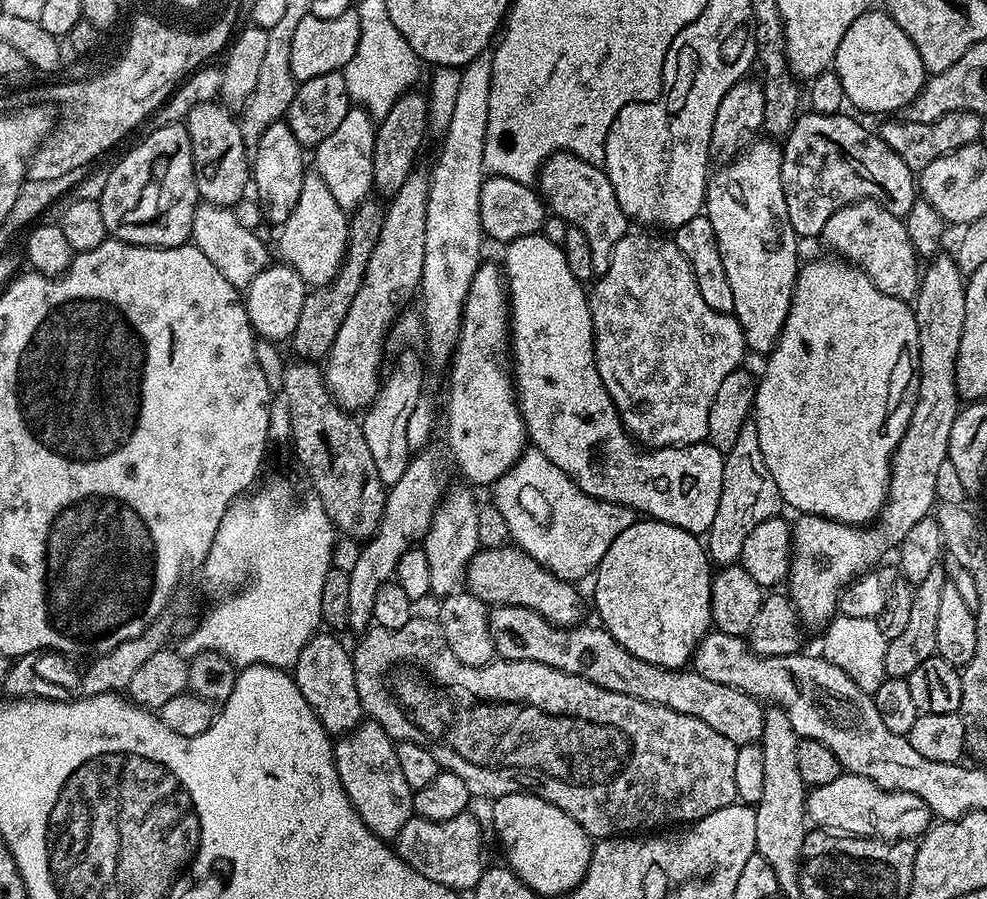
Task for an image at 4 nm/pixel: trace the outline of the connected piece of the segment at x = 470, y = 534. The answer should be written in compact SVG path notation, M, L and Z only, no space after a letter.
M460 492L453 500L445 499L432 516L432 524L424 536L422 547L426 554L426 563L430 566L431 595L443 598L457 591L465 577L468 563L480 548L478 542L478 514L480 508L472 501L468 492Z

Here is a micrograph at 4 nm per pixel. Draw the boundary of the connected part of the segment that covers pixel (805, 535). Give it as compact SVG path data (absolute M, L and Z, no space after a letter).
M937 254L927 261L928 269L923 269L922 275L918 280L918 287L914 297L914 311L916 314L916 325L918 326L918 363L916 363L916 405L910 414L910 422L906 426L906 434L902 434L902 438L898 442L896 452L892 456L892 477L888 480L888 498L884 502L883 508L880 509L878 517L879 522L873 523L871 526L853 526L851 524L839 524L836 520L828 520L824 516L810 516L807 514L797 515L794 523L791 525L792 530L792 561L788 567L788 578L786 581L786 595L792 601L796 608L796 614L800 617L801 625L805 629L817 628L823 629L833 616L837 615L838 605L840 603L840 594L852 583L854 578L859 578L865 572L875 569L881 563L880 559L887 554L888 548L895 549L902 542L902 538L906 538L906 534L910 530L910 526L914 526L917 522L922 522L922 518L926 518L933 511L934 505L937 503L936 491L934 490L934 474L938 474L938 466L942 466L942 462L948 459L948 447L950 446L950 430L954 427L954 418L956 413L960 411L962 405L960 394L956 391L956 359L958 358L958 346L962 346L962 326L966 326L966 280L962 275L959 266L956 264L955 255Z

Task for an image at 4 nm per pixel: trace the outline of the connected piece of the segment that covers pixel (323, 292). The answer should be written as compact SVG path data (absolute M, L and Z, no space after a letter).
M369 198L359 204L351 213L348 221L348 245L342 266L330 283L309 291L298 317L290 345L297 352L297 357L308 362L316 362L327 357L330 346L338 334L338 326L342 326L342 318L346 318L346 310L350 310L350 302L354 302L354 294L358 294L358 286L364 284L366 262L370 262L370 254L374 254L374 246L378 246L378 234L382 234L385 205L375 204Z

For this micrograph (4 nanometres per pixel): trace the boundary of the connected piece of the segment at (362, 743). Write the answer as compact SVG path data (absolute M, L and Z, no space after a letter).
M368 718L351 732L335 741L336 769L350 802L358 810L367 828L385 842L395 841L396 835L413 816L412 793L398 766L396 744L377 720Z

